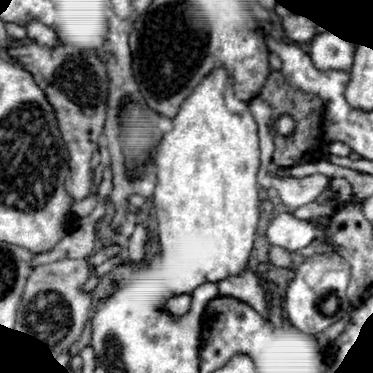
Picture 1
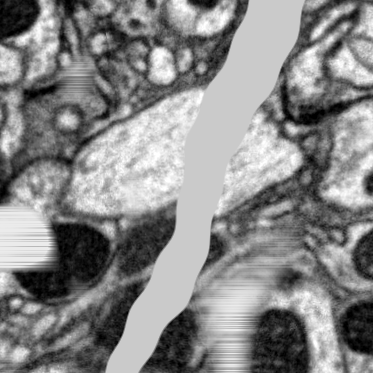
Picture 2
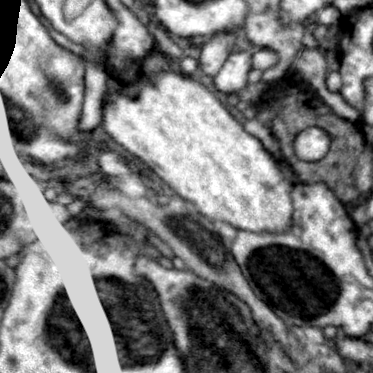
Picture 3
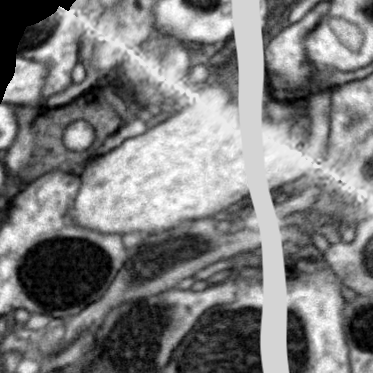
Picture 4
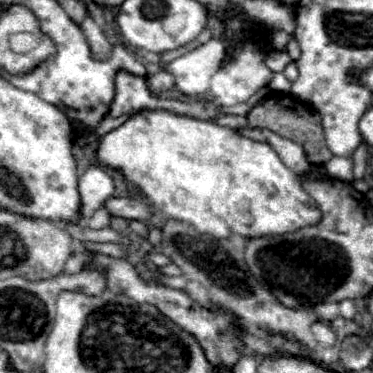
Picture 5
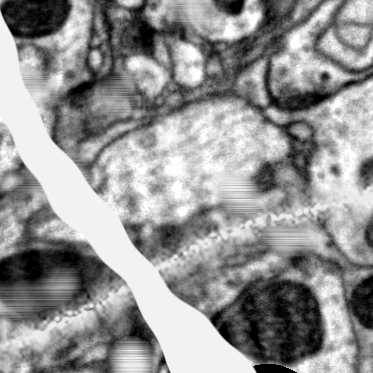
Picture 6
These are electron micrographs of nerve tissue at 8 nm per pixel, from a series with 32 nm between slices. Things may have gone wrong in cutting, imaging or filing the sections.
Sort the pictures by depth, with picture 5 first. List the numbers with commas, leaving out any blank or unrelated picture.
5, 6, 1, 2, 4, 3

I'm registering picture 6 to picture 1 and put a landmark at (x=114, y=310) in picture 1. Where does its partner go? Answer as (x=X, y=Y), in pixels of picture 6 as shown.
(x=341, y=186)

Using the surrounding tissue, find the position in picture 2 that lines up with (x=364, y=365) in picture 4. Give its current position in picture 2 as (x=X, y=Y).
(x=361, y=365)

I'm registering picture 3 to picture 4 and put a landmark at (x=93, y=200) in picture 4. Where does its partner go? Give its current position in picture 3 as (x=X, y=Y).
(x=274, y=206)

